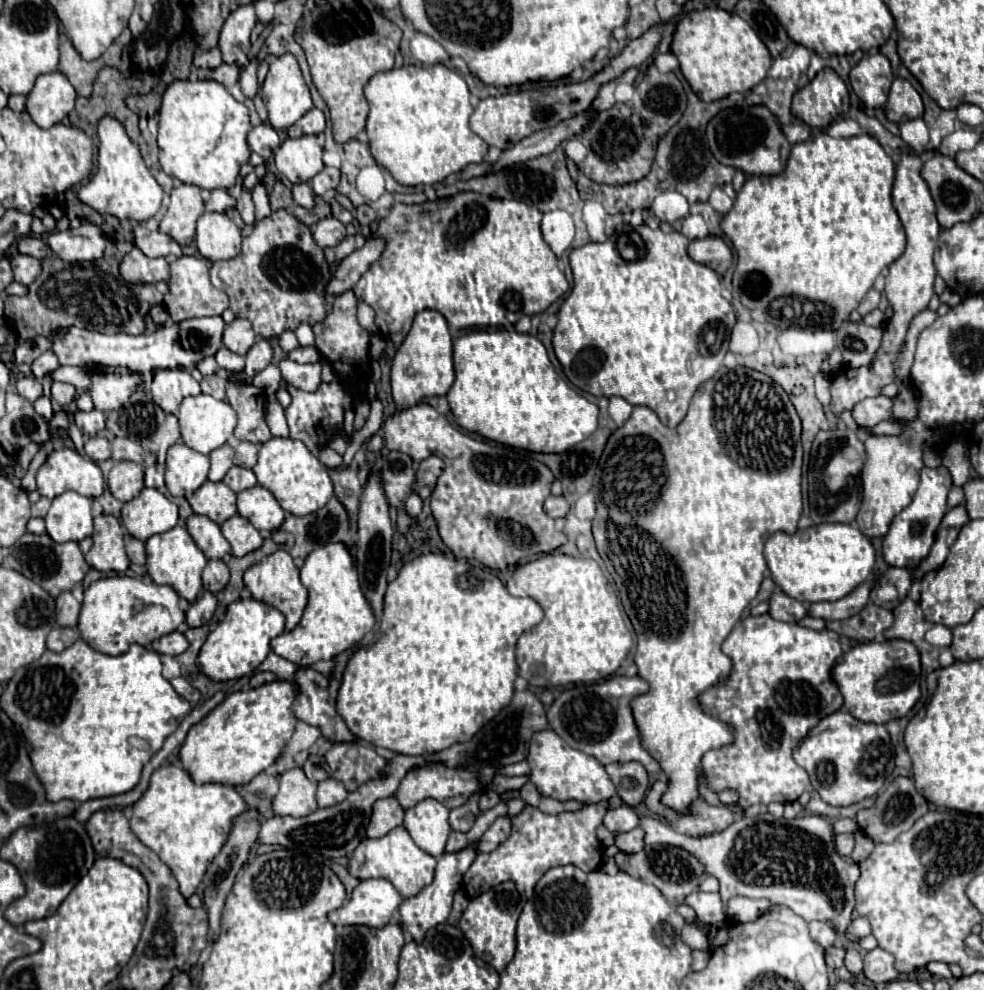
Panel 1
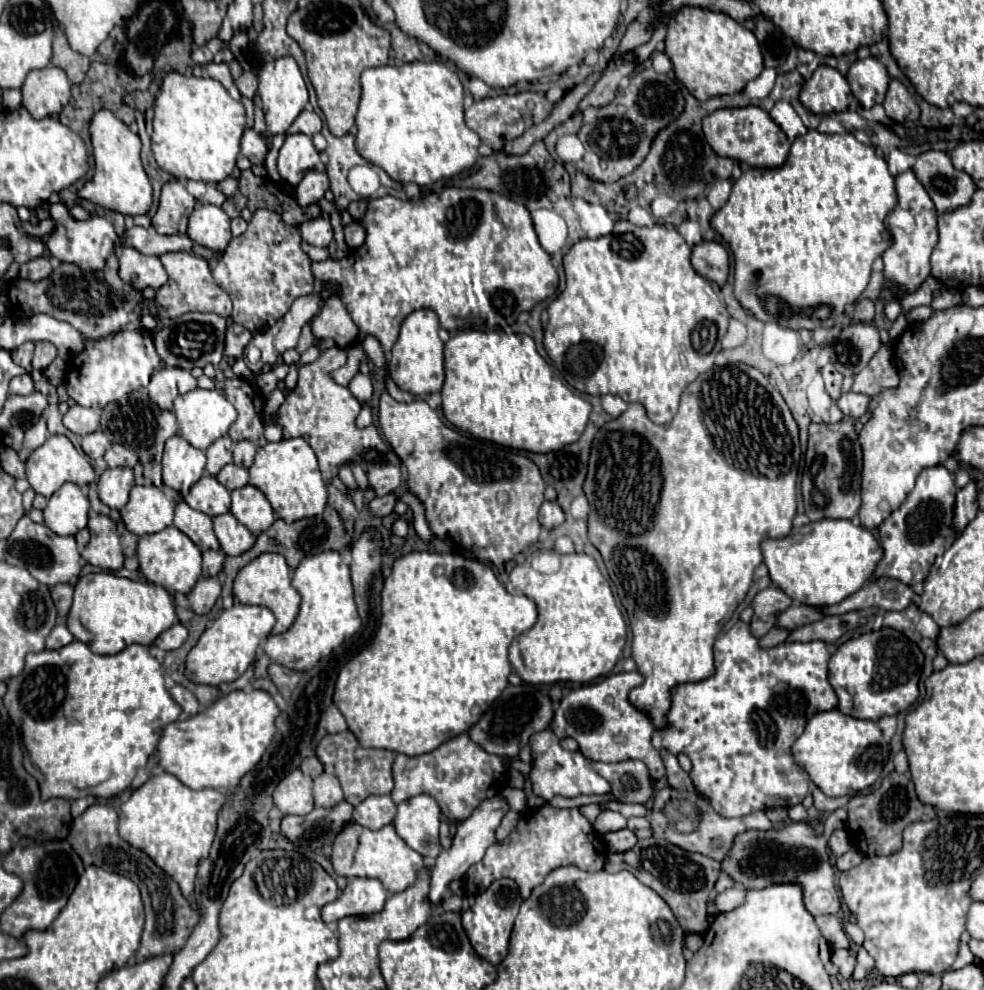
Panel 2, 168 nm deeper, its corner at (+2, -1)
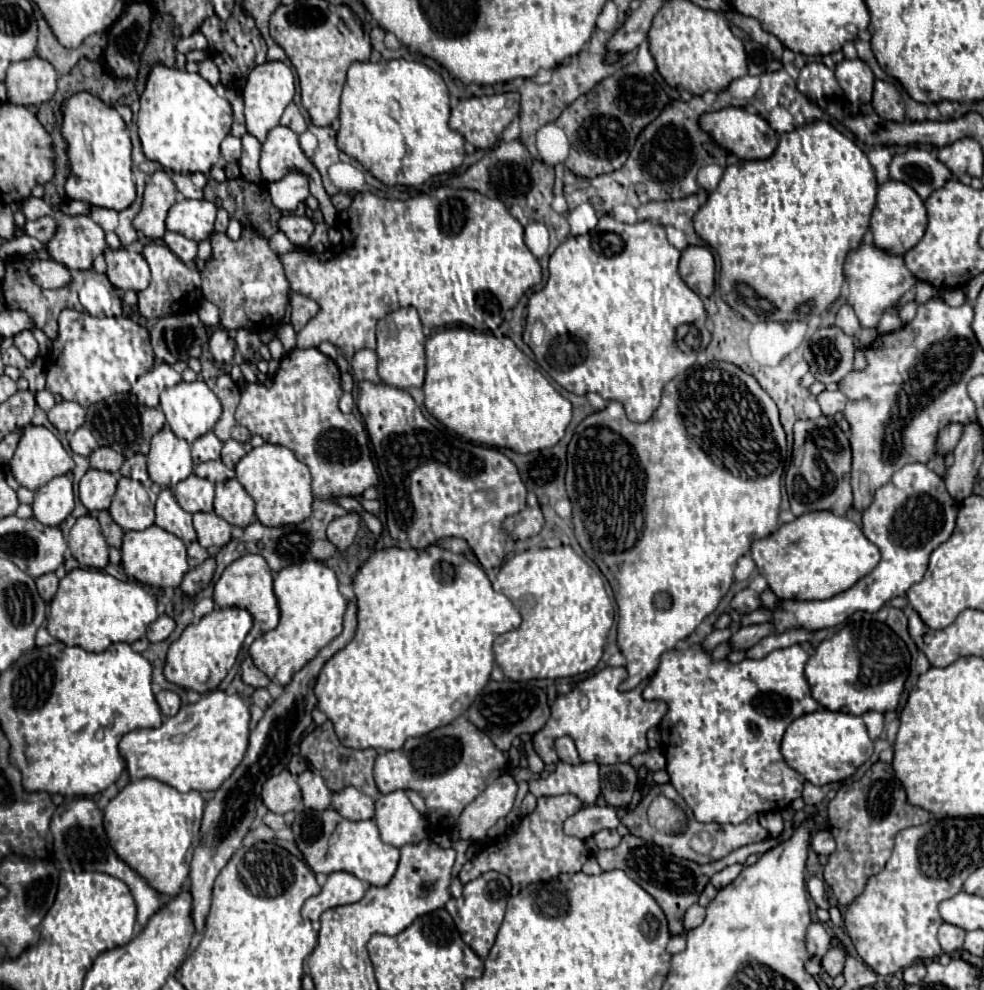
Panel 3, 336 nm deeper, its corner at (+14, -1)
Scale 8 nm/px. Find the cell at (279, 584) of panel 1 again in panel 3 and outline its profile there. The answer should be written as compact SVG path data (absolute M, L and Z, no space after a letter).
M245 555L241 559L233 561L223 571L219 581L215 583L213 599L219 607L233 607L235 605L235 607L247 609L253 615L253 629L249 633L249 641L257 639L259 635L263 635L271 629L275 629L279 623L279 601L277 601L275 591L273 591L271 569L261 555Z

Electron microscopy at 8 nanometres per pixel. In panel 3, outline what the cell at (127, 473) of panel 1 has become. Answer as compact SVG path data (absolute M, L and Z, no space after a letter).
M89 469L79 481L79 499L89 511L109 509L117 489L117 477L109 471Z

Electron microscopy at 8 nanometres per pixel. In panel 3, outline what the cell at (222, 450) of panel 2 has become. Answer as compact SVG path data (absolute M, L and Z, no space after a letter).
M205 433L203 437L199 437L199 439L191 445L193 463L199 465L199 463L205 463L205 461L219 459L221 447L223 447L223 443L215 437L215 433Z

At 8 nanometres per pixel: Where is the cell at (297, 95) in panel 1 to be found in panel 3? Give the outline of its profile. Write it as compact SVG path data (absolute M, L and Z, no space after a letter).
M265 61L263 65L257 65L249 73L247 85L243 89L247 133L255 135L263 143L267 139L269 131L279 125L279 119L281 119L285 107L293 101L293 95L295 95L295 77L293 77L293 71L285 63L281 63L281 61Z

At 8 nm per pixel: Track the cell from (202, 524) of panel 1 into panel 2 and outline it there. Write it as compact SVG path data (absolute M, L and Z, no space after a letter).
M179 501L175 505L175 519L173 525L183 531L201 551L207 549L219 549L219 541L213 533L213 521L209 515L191 509L185 501Z

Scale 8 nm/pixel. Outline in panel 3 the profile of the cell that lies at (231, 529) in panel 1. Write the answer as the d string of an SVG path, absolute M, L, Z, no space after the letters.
M195 513L193 527L201 547L225 547L231 541L231 525L215 513Z

